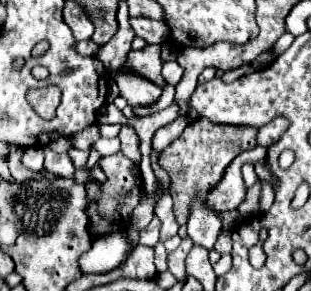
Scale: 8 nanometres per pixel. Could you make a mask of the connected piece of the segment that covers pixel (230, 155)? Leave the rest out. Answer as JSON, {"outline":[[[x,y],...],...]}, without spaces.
{"outline":[[[198,119],[190,123],[178,139],[174,139],[160,155],[160,167],[168,171],[172,185],[170,193],[174,199],[174,215],[180,225],[188,223],[192,199],[200,199],[202,205],[208,205],[206,195],[216,183],[220,183],[226,167],[236,155],[256,145],[256,127],[234,127],[234,125],[216,125],[208,119]]]}

